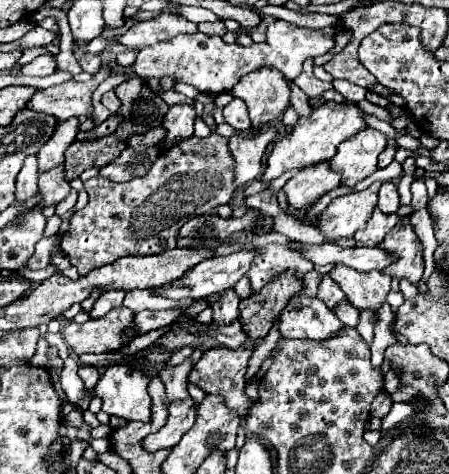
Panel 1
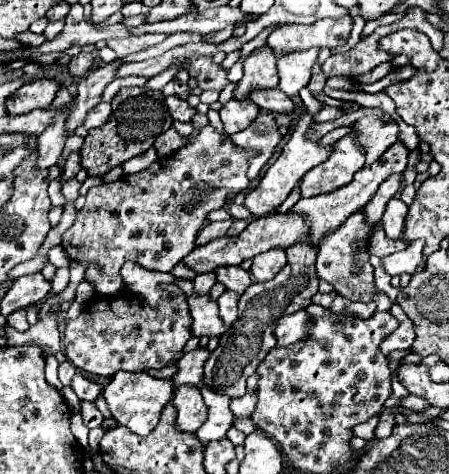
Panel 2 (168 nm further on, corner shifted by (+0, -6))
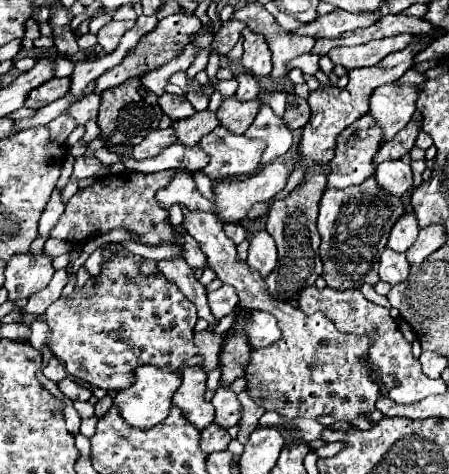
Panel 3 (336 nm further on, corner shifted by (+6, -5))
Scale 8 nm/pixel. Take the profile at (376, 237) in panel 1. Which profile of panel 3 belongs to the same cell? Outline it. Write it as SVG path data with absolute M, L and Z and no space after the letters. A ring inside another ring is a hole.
M386 249L380 257L380 279L390 283L390 285L396 285L400 281L404 281L408 277L408 261L404 257L404 253L392 253L390 249Z

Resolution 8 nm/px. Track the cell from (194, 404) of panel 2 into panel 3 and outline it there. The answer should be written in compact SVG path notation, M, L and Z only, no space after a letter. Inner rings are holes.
M202 365L186 367L182 371L182 385L172 399L182 409L184 417L200 431L214 421L214 407L204 399L206 377L208 375Z

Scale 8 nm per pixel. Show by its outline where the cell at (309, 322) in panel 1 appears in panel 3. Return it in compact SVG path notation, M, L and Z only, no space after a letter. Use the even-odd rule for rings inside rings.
M266 311L246 313L244 333L252 349L268 347L272 345L272 341L280 339L280 329L276 329L276 319Z

